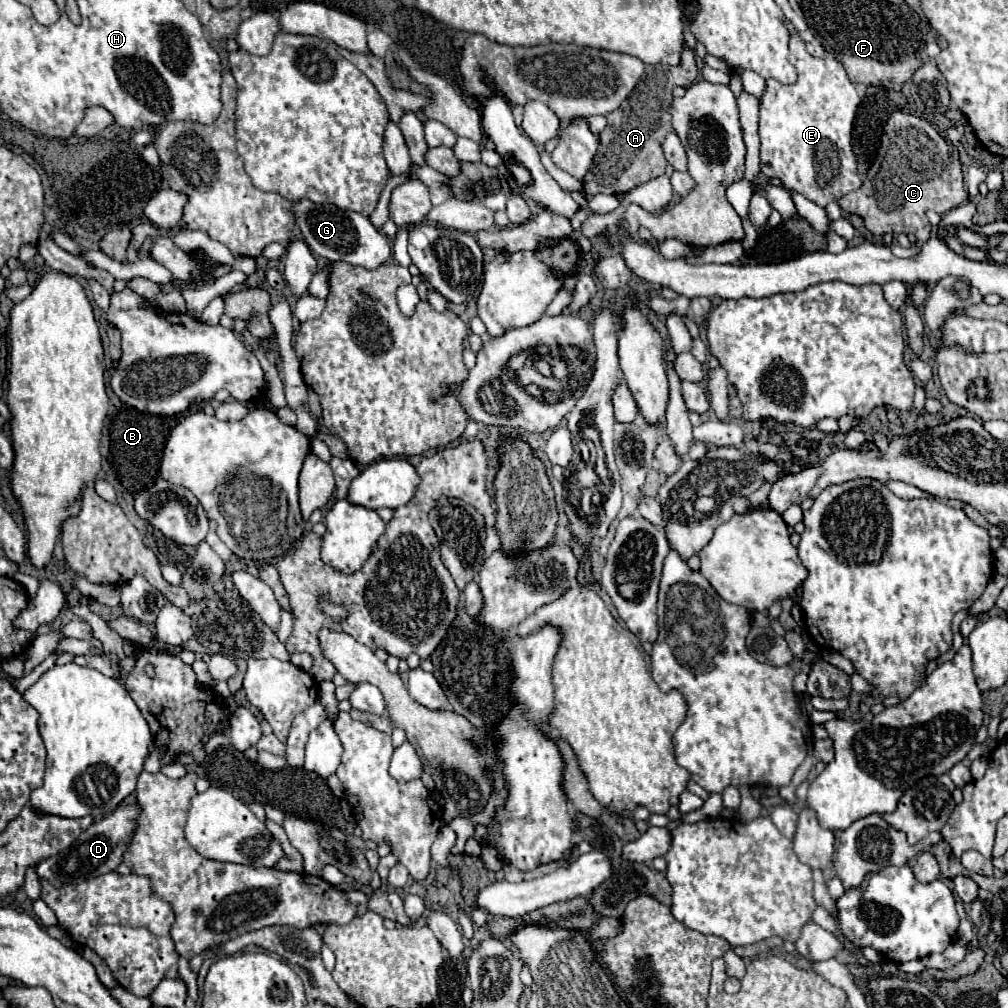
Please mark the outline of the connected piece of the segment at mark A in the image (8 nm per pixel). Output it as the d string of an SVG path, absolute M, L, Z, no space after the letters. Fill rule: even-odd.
M683 46L679 66L655 64L655 66L647 66L645 72L647 74L643 74L639 84L635 86L641 90L633 90L615 112L607 114L607 126L599 134L601 136L599 152L595 156L593 168L583 178L583 190L585 190L587 200L591 200L599 192L603 192L603 194L629 192L631 188L665 174L667 160L663 156L661 144L663 144L665 136L669 132L673 132L671 90L673 90L673 86L687 88L697 78L695 52L689 46Z

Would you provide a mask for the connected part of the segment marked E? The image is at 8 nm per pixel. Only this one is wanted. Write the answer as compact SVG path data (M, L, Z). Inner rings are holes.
M799 34L789 40L789 62L797 70L797 82L781 84L769 78L761 96L761 172L767 178L777 178L785 190L799 192L825 208L861 186L857 160L851 150L853 118L861 98L841 62L833 56L823 60L811 56Z

